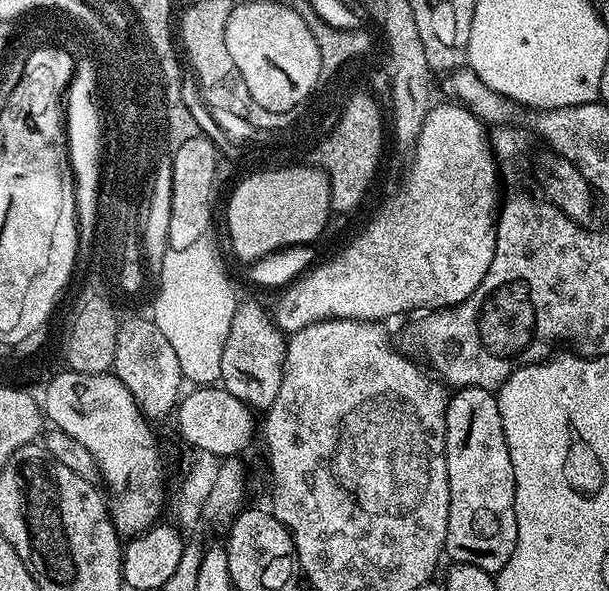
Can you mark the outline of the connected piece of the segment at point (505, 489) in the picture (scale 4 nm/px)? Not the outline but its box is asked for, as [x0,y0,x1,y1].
[445,386,517,575]

